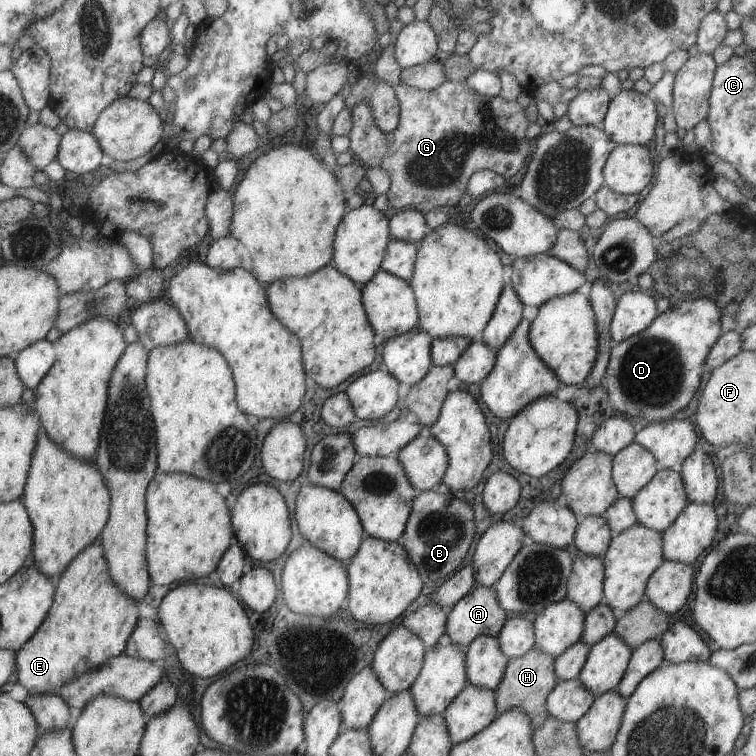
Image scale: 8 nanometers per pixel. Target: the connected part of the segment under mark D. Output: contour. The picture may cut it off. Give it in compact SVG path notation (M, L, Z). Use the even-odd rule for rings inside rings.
M601 278L591 282L589 290L589 302L596 320L598 332L598 353L594 365L588 375L587 386L594 387L606 383L608 397L619 415L631 420L645 418L649 423L664 421L674 418L673 414L689 404L693 394L699 390L701 377L704 373L704 362L706 354L709 354L711 347L722 333L720 329L720 308L713 302L713 299L698 298L693 300L679 301L669 306L665 312L656 316L641 332L632 334L629 338L618 342L617 346L609 348L610 322L616 306L615 296L611 293L610 286Z

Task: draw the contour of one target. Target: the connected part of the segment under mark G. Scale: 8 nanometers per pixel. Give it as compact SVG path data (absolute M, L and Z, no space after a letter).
M398 19L390 22L388 31L391 33L391 42L381 50L375 62L373 72L376 77L392 86L398 100L398 123L388 133L381 132L374 123L371 109L365 102L356 104L352 112L352 125L346 137L350 142L350 151L355 154L363 166L378 166L390 178L389 206L401 209L415 209L425 214L431 210L445 209L455 206L461 196L466 193L467 180L474 172L489 169L508 179L525 164L534 151L533 141L525 137L525 130L529 121L525 109L517 101L507 101L497 95L488 97L473 90L465 81L443 81L433 90L426 91L407 86L400 81L400 69L394 57L394 40L403 24Z

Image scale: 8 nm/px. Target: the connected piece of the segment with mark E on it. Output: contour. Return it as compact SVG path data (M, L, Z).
M97 537L60 572L48 614L32 637L14 652L17 682L27 693L57 692L69 679L123 651L138 620L137 602L112 581Z

